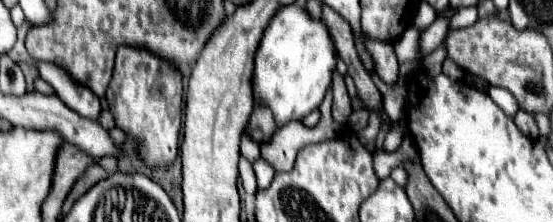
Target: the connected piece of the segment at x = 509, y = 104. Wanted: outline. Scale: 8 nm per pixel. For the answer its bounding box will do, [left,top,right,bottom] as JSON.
[487,86,519,118]

